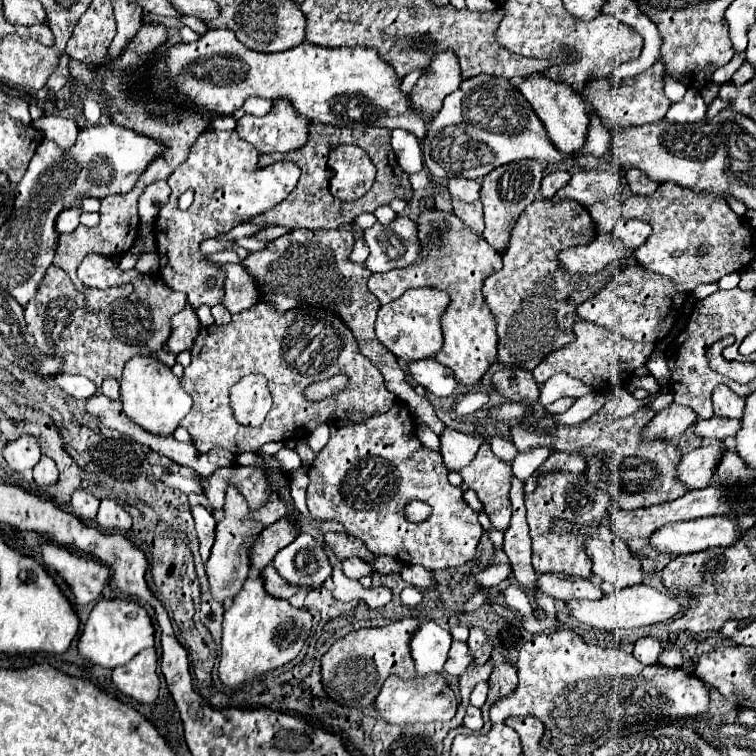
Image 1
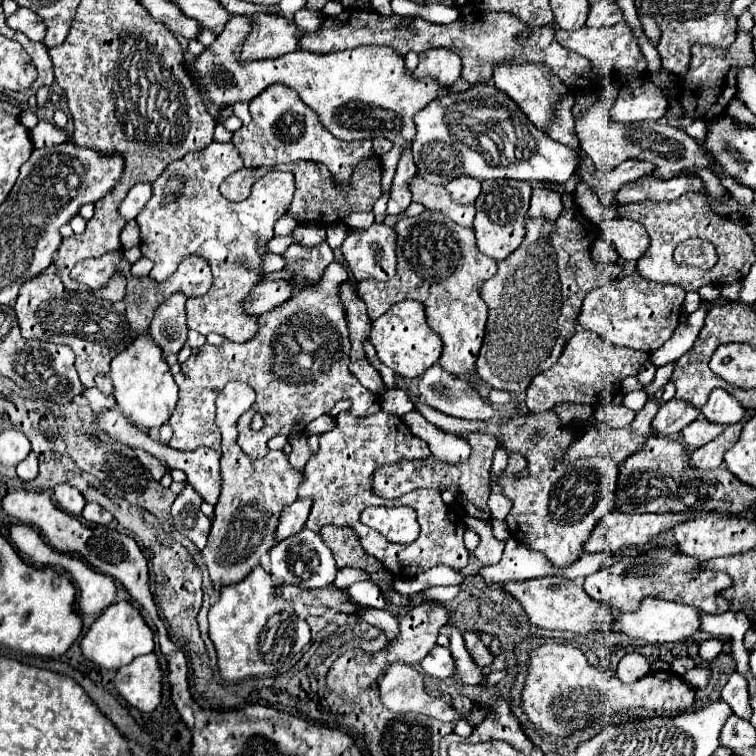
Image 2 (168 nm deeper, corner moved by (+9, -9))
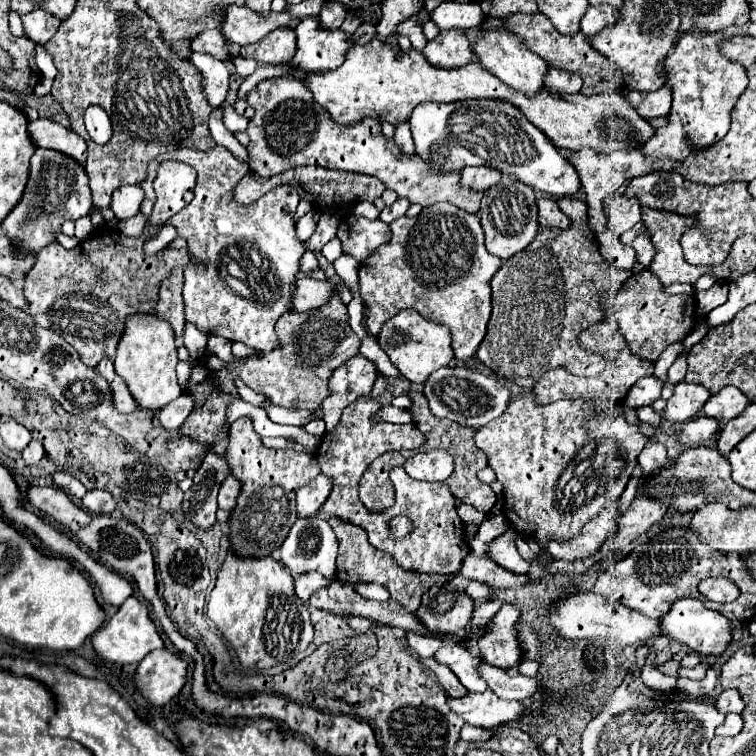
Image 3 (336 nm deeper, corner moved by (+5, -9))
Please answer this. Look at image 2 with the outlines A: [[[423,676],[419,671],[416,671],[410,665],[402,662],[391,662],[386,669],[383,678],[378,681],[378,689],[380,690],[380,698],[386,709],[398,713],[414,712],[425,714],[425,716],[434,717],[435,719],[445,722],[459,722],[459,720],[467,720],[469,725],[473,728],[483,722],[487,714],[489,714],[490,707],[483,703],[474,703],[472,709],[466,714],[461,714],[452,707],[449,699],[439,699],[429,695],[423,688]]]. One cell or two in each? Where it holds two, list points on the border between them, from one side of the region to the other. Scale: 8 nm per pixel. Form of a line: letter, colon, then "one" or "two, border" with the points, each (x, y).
A: one

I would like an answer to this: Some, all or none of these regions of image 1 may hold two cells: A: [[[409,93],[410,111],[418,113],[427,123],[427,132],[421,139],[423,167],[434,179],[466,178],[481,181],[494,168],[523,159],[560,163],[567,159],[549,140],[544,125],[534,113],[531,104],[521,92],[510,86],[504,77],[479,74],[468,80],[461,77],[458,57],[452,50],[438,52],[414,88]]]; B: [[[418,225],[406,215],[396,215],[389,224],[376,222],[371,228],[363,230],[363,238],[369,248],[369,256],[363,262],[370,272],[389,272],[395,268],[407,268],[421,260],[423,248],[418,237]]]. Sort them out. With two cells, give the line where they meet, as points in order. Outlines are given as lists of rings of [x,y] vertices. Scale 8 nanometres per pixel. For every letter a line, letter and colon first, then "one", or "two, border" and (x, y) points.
A: two, border (463, 80), (454, 91), (442, 100), (437, 114), (427, 123)
B: one

